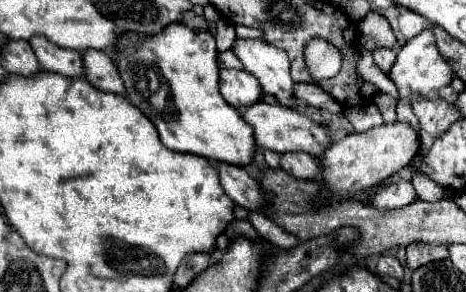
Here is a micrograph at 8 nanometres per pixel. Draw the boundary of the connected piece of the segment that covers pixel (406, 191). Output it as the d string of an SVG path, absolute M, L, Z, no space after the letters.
M400 180L388 188L382 188L380 192L376 192L370 202L374 208L380 210L390 210L390 208L402 208L406 204L412 204L418 198L414 186L410 180Z

